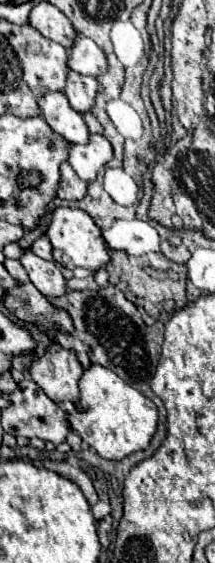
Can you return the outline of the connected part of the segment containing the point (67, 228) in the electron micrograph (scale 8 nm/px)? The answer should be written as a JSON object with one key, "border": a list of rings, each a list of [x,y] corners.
{"border":[[[57,208],[53,212],[47,236],[53,244],[53,258],[65,268],[85,268],[95,274],[99,268],[105,268],[109,262],[107,244],[101,236],[101,228],[93,222],[93,218],[83,210],[73,208]]]}

